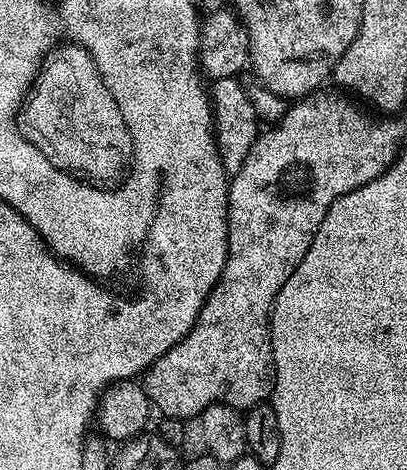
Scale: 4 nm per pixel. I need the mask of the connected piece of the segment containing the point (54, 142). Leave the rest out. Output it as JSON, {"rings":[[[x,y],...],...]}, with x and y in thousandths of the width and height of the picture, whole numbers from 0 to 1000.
{"rings":[[[138,96],[108,121],[86,170],[79,172],[64,209],[57,213],[44,260],[49,283],[71,302],[86,304],[91,317],[140,360],[172,366],[214,385],[270,387],[278,364],[268,360],[268,338],[278,343],[278,334],[287,334],[287,321],[327,326],[327,291],[312,272],[314,255],[307,251],[307,243],[287,223],[287,215],[278,211],[275,198],[268,198],[268,189],[256,181],[238,138],[224,128],[221,113],[192,96]]]}

